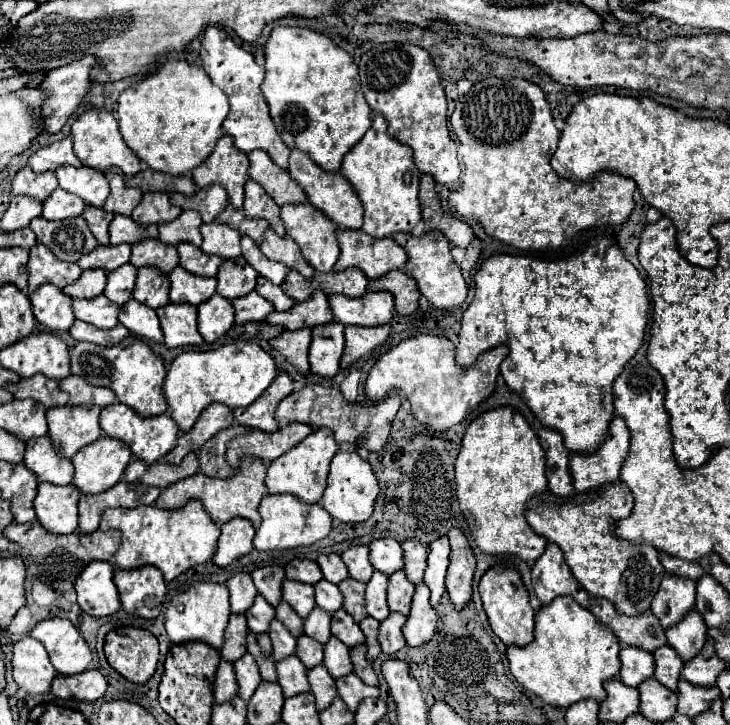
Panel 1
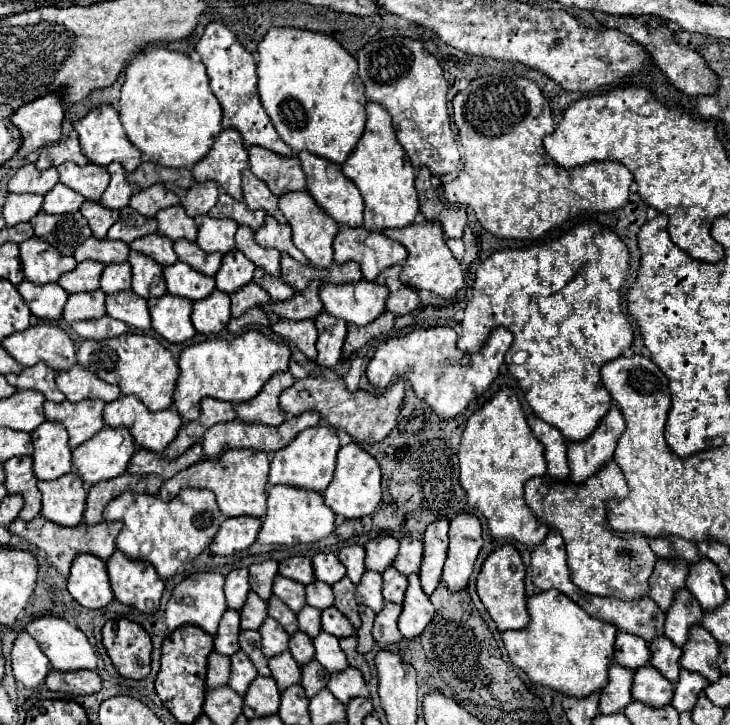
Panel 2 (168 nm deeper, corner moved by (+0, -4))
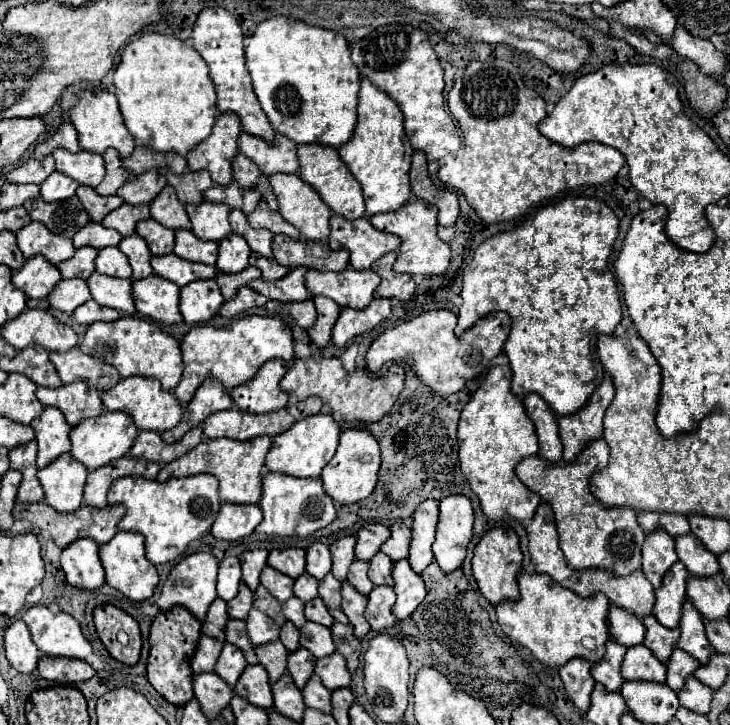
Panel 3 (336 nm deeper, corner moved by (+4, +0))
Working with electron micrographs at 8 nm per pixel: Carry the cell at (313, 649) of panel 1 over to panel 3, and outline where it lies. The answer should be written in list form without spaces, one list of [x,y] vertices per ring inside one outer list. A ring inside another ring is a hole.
[[[286,622],[280,630],[280,642],[286,646],[288,652],[296,652],[296,648],[300,648],[300,630],[292,624],[292,622]]]

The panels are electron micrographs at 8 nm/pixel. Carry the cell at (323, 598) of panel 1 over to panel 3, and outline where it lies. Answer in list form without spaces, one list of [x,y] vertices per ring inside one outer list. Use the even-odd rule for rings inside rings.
[[[302,574],[300,578],[296,578],[294,584],[294,596],[298,596],[302,602],[310,602],[318,596],[318,580],[310,574]]]

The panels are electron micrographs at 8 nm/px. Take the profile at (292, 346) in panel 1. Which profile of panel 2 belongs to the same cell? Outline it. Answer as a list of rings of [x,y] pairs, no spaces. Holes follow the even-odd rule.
[[[308,318],[308,320],[278,320],[272,324],[272,330],[294,342],[304,354],[306,358],[316,358],[316,338],[318,338],[318,330],[314,326],[314,320]]]

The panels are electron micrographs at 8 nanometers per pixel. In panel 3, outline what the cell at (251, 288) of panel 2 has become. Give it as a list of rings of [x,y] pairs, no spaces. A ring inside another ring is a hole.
[[[248,266],[236,274],[218,274],[216,282],[220,286],[224,300],[232,300],[242,286],[248,286],[252,280],[258,280],[258,278],[260,278],[260,270],[254,266]]]

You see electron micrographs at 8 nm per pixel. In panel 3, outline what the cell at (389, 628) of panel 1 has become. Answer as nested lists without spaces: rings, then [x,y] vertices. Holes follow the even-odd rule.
[[[374,586],[368,594],[368,608],[366,608],[366,620],[372,630],[384,630],[390,628],[396,618],[392,614],[396,594],[388,586]]]

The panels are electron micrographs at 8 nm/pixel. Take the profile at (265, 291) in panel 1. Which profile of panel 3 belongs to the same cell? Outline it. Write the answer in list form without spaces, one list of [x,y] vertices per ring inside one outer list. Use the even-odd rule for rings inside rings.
[[[254,252],[250,254],[250,264],[260,268],[262,270],[262,278],[272,282],[272,280],[280,280],[286,276],[288,268],[286,266],[280,266],[276,260],[266,260],[264,256],[256,256]]]

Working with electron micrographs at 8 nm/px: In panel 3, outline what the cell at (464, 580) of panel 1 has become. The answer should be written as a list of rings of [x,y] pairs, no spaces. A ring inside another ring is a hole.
[[[448,496],[440,500],[440,522],[432,552],[442,572],[454,572],[462,566],[466,548],[472,540],[472,528],[474,512],[466,496]]]

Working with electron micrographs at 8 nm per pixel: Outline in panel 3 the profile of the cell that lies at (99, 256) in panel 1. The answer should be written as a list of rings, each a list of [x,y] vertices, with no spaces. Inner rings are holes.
[[[90,222],[86,224],[84,228],[80,228],[76,234],[74,234],[74,248],[84,248],[84,246],[92,246],[96,250],[102,250],[106,246],[118,246],[122,236],[120,232],[116,230],[108,230],[104,228],[102,224],[96,224],[96,222]]]

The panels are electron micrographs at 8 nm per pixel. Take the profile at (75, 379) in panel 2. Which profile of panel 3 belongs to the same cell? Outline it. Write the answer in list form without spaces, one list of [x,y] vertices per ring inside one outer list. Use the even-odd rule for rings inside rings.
[[[78,346],[72,348],[70,352],[52,352],[50,362],[54,364],[54,368],[64,384],[82,380],[88,386],[94,386],[100,392],[104,392],[120,382],[120,376],[114,366],[104,364],[104,362],[80,352]]]

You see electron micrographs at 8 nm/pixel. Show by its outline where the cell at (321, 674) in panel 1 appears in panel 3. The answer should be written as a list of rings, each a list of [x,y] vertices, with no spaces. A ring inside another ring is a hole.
[[[298,648],[288,656],[288,672],[300,690],[304,688],[308,676],[314,674],[314,666],[316,666],[316,658],[306,648]]]

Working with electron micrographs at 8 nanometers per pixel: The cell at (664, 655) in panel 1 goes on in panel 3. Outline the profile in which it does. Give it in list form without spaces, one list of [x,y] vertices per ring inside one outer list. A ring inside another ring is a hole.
[[[646,616],[642,620],[642,624],[646,626],[646,638],[644,638],[644,646],[662,662],[668,664],[670,654],[676,646],[676,640],[680,636],[680,630],[668,630],[664,628],[654,616]]]

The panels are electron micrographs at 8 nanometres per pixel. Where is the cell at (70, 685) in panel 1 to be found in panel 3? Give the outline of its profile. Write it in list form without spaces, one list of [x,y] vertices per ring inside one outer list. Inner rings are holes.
[[[42,656],[38,662],[38,672],[42,678],[56,682],[60,686],[72,686],[76,682],[90,680],[96,672],[90,664],[84,660],[72,660],[72,658],[52,658]]]

